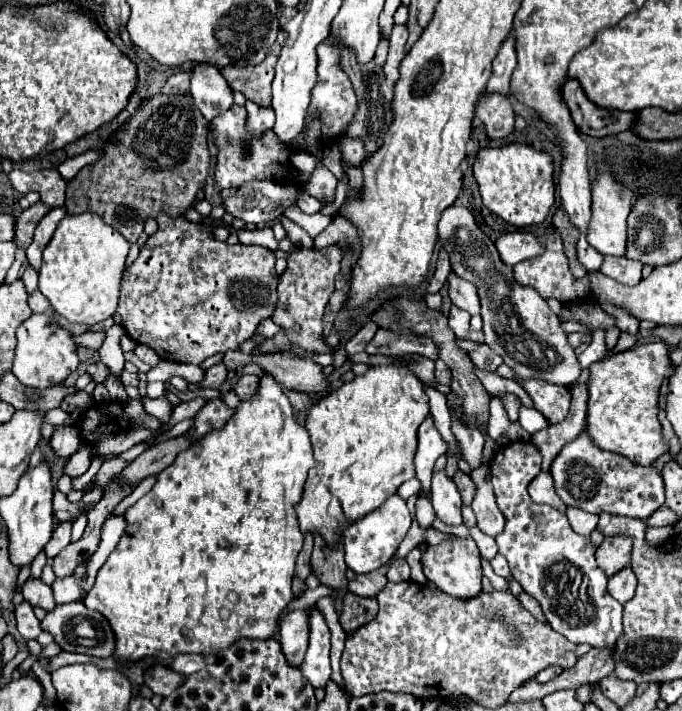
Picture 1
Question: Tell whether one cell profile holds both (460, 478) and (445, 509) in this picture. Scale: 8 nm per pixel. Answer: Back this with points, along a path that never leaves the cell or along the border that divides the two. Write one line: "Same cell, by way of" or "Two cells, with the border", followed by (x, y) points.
Two cells, with the border (452, 477), (452, 480), (454, 481), (454, 484), (456, 484), (458, 492), (460, 492), (460, 496), (463, 503)

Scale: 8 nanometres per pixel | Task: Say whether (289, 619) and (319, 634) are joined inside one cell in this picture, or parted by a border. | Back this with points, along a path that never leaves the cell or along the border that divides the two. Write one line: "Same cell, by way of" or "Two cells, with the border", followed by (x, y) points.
Two cells, with the border (298, 667), (304, 661), (304, 656), (306, 655), (306, 650), (308, 647), (308, 636), (310, 635), (310, 629), (308, 624), (309, 609)

